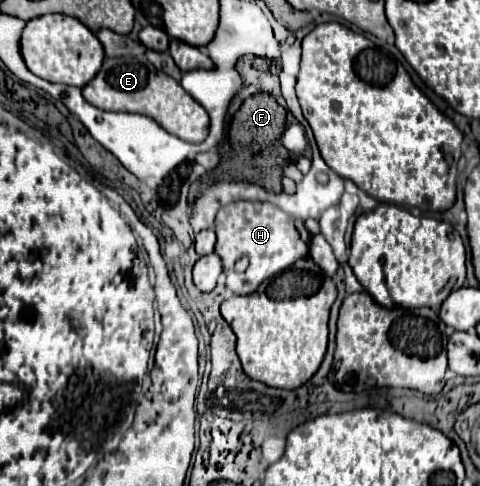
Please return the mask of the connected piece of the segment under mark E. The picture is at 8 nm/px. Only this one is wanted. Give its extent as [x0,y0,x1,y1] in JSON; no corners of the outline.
[82,56,208,142]

